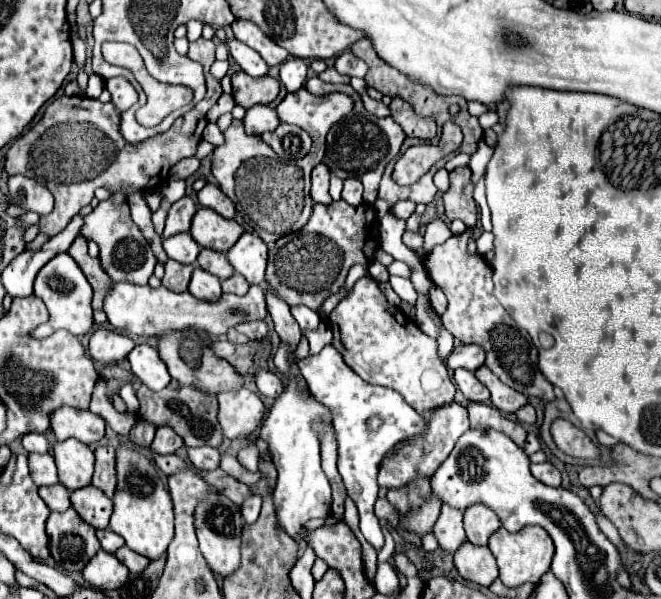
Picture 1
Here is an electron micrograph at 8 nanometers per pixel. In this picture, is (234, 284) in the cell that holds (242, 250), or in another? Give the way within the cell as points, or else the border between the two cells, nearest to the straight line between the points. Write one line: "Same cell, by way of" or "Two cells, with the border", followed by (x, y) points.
Two cells, with the border (234, 272), (240, 273), (250, 283), (250, 285)

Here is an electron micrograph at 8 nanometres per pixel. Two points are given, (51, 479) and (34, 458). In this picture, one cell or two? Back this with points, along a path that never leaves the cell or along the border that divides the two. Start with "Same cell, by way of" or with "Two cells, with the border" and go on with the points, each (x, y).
Same cell, by way of (49, 464)

